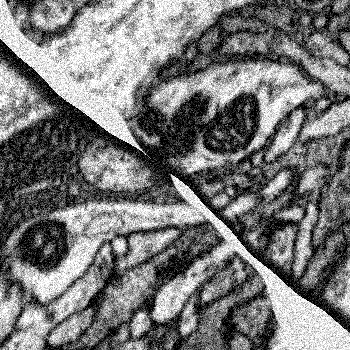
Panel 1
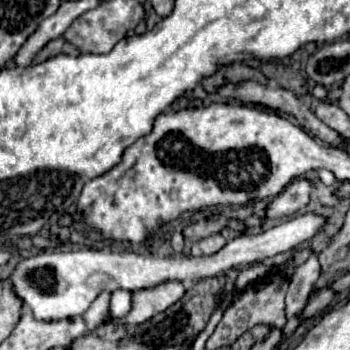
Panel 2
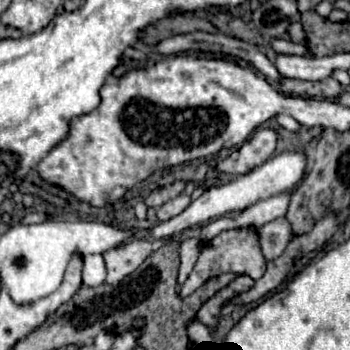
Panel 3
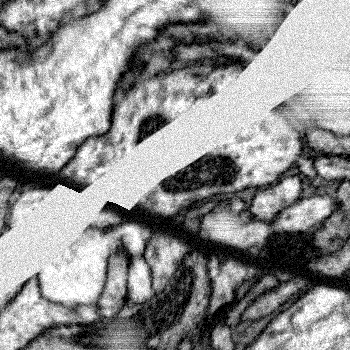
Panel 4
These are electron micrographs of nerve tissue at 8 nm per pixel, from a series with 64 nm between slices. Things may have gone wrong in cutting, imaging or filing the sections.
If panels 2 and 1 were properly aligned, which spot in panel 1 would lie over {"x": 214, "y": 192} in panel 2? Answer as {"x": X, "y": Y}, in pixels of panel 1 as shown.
{"x": 204, "y": 157}

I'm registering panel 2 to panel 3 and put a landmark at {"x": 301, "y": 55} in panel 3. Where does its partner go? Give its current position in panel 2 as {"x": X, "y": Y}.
{"x": 344, "y": 106}

